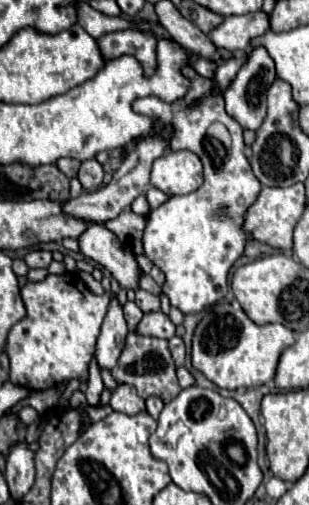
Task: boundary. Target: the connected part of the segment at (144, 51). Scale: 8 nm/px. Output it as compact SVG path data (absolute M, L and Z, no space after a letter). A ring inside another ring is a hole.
M116 31L108 33L98 39L98 45L102 49L102 55L106 59L114 59L118 55L130 53L134 55L142 65L144 73L152 75L156 67L156 37L152 33L140 33L140 31Z

